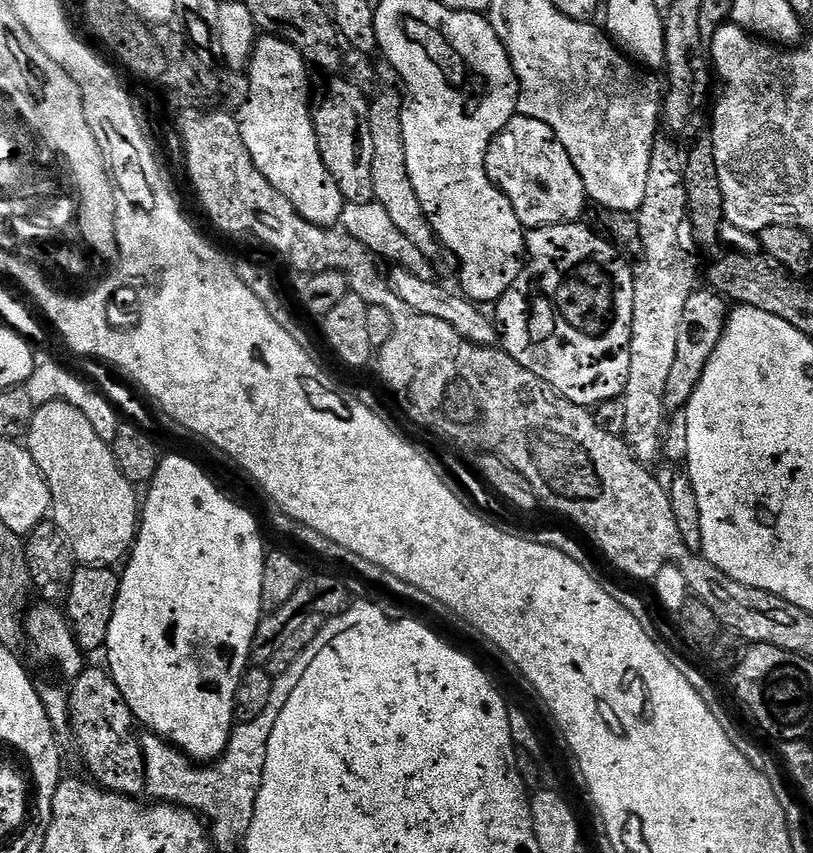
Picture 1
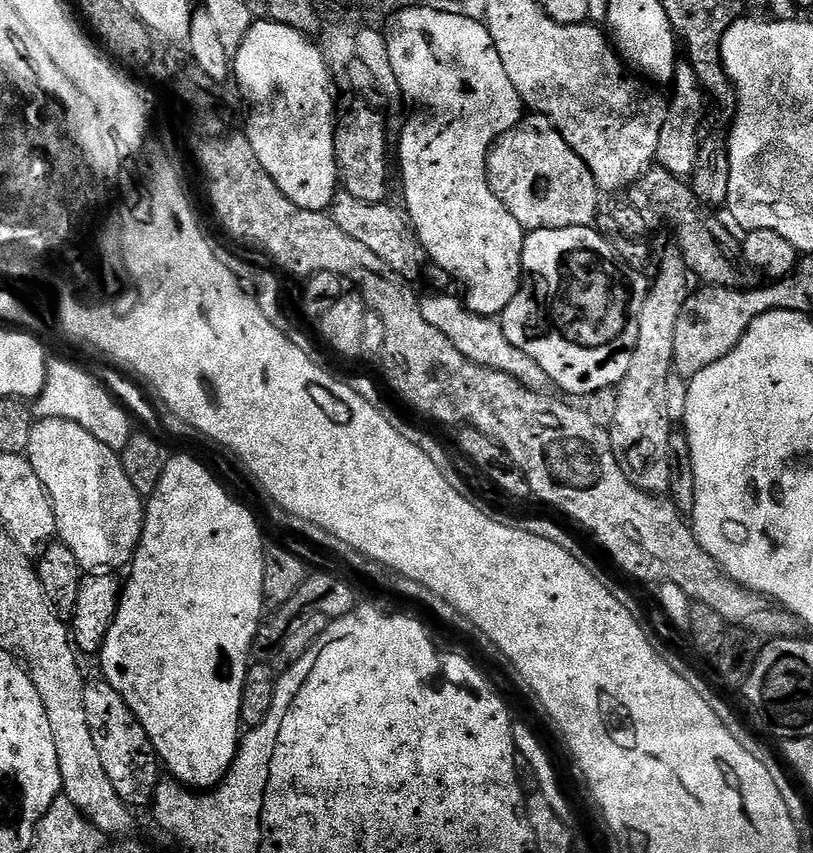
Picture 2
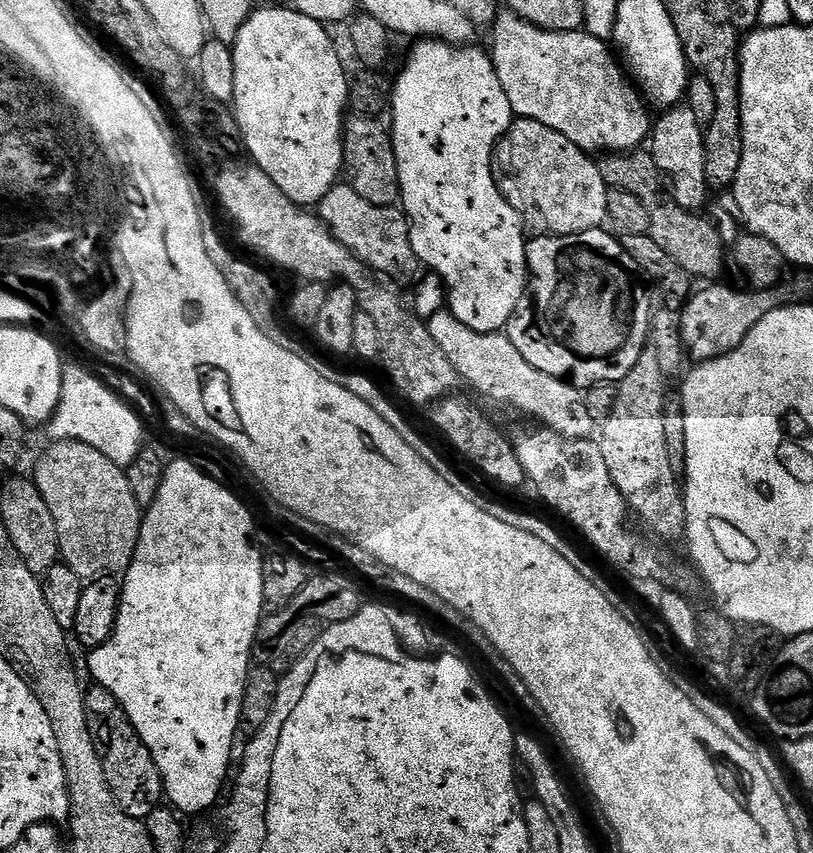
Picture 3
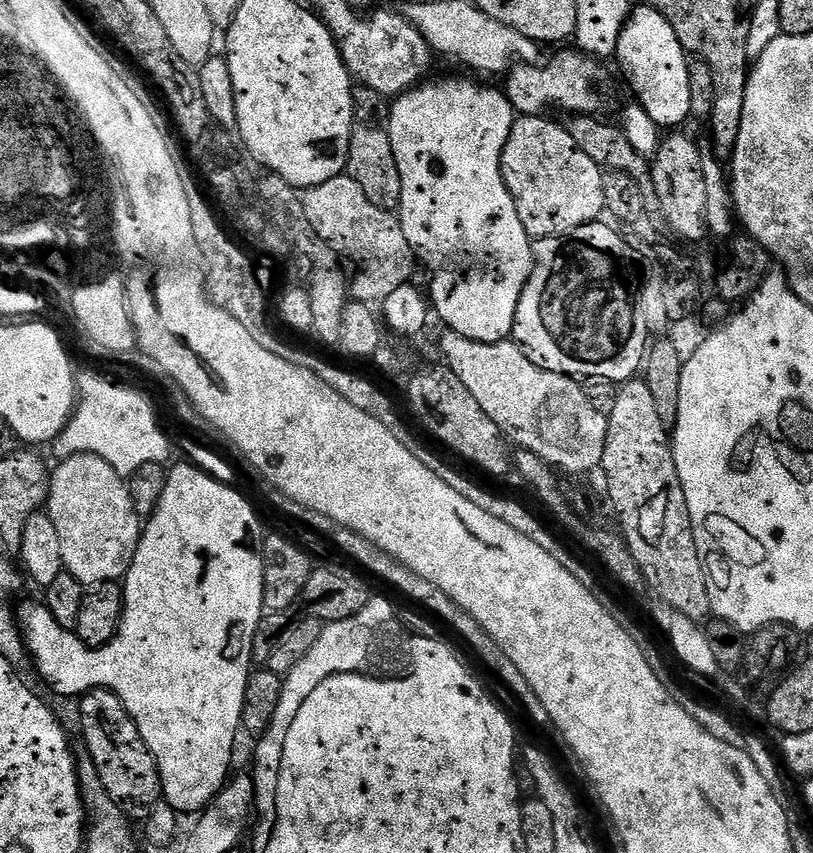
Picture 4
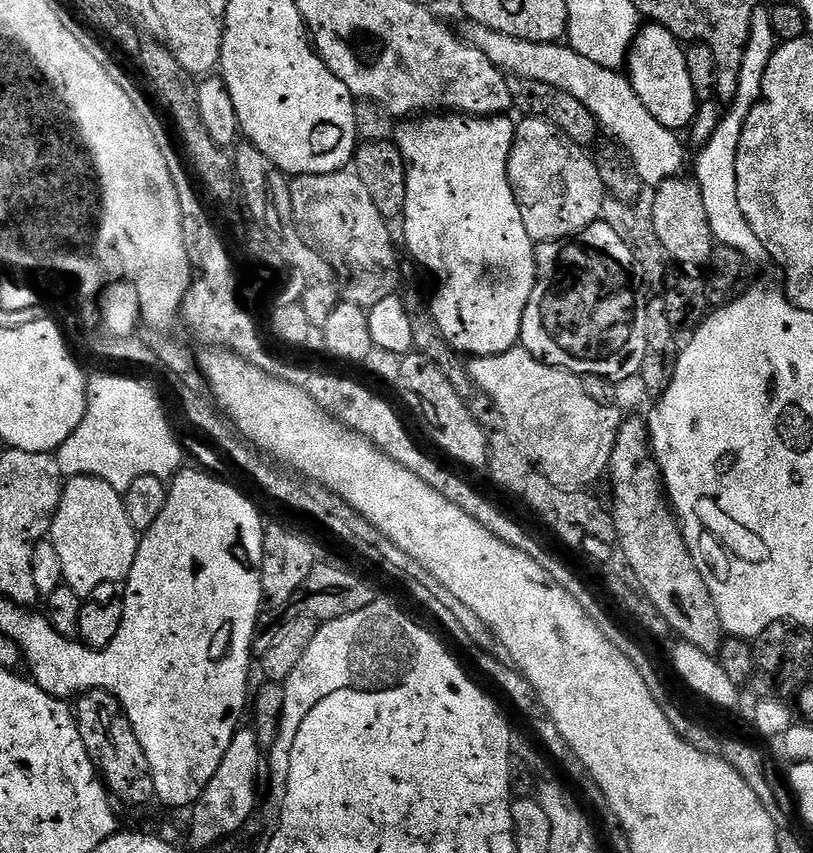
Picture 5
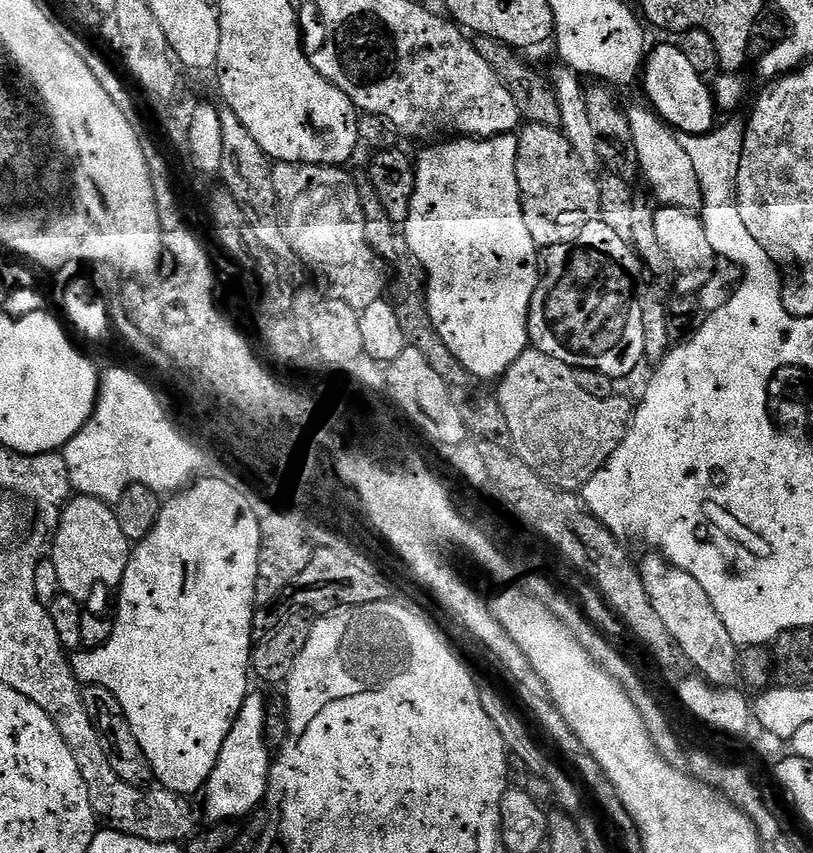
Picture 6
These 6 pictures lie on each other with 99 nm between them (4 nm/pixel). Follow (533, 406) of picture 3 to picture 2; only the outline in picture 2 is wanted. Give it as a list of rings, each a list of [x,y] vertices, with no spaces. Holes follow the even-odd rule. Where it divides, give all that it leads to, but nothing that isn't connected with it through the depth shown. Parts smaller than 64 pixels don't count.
[[[459,295],[423,297],[420,300],[420,309],[422,318],[426,318],[426,322],[434,326],[434,330],[442,330],[442,334],[446,334],[450,342],[454,342],[458,354],[462,354],[470,362],[493,368],[498,372],[505,372],[518,383],[525,384],[527,388],[533,390],[544,390],[549,387],[550,381],[542,366],[538,366],[534,358],[522,354],[518,346],[510,346],[510,338],[506,338],[504,327],[500,325],[499,319],[474,314],[464,306],[463,299]]]

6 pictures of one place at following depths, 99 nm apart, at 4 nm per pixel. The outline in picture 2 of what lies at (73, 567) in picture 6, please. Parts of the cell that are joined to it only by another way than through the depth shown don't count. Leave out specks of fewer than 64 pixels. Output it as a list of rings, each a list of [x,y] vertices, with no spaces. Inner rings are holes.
[[[49,415],[32,426],[26,453],[34,474],[42,478],[56,519],[56,536],[78,558],[88,574],[131,565],[144,529],[145,501],[134,490],[120,461],[120,452],[82,430],[78,422]]]

